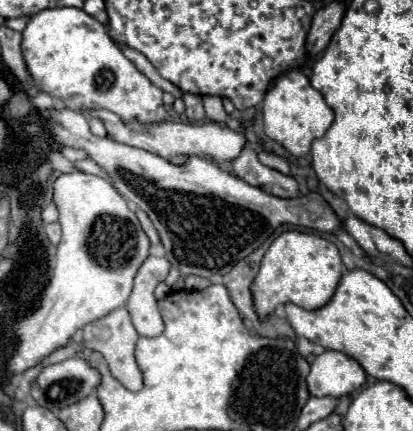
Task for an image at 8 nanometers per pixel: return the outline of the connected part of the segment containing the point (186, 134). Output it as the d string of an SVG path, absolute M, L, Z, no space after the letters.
M90 109L86 111L88 117L98 117L108 135L120 143L148 149L150 153L160 153L162 157L168 157L172 163L182 163L188 155L204 155L212 157L216 161L232 161L234 157L240 155L246 137L230 131L226 125L218 123L204 123L204 125L188 125L188 123L174 123L174 121L162 121L162 123L138 123L138 121L128 121L124 123L116 113L106 111L106 109Z

